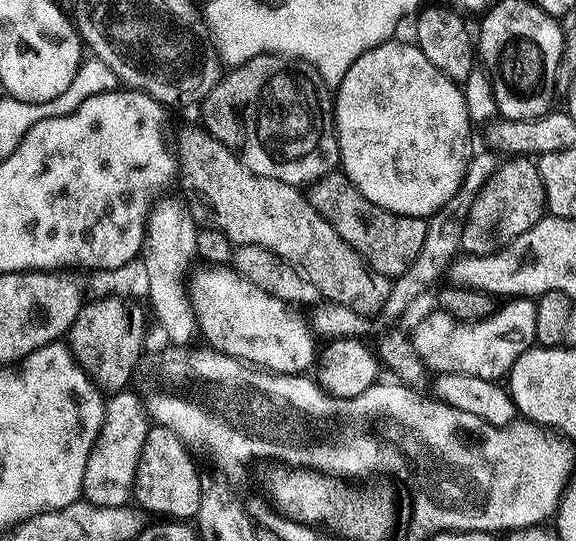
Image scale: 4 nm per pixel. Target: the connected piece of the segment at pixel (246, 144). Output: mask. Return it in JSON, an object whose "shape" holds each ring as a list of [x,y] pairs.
{"shape":[[[260,54],[251,60],[247,60],[243,64],[232,67],[228,72],[222,73],[218,77],[215,88],[211,88],[209,95],[203,99],[203,107],[205,106],[205,122],[204,125],[213,137],[219,139],[228,150],[232,150],[247,169],[255,172],[259,176],[267,176],[271,180],[279,180],[286,182],[289,186],[298,188],[308,187],[310,184],[319,181],[323,176],[334,173],[341,165],[341,153],[339,152],[339,144],[337,143],[337,128],[335,125],[335,110],[327,99],[321,95],[321,90],[325,86],[323,76],[319,76],[319,72],[309,62],[305,62],[302,58],[288,58],[285,54]]]}

